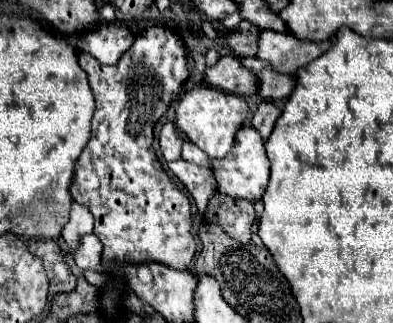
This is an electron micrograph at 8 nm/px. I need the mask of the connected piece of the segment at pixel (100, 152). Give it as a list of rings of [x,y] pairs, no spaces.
[[[154,25],[136,35],[132,47],[120,57],[116,65],[102,65],[90,53],[78,53],[80,67],[88,73],[90,87],[96,97],[96,111],[92,119],[92,139],[84,147],[76,161],[76,173],[72,179],[72,199],[86,205],[94,219],[94,235],[102,241],[102,257],[108,265],[118,263],[164,263],[172,269],[188,269],[196,255],[196,241],[192,237],[192,211],[188,195],[178,183],[162,169],[152,143],[154,125],[166,113],[168,105],[178,97],[180,89],[190,77],[186,45],[182,37],[162,25]]]

